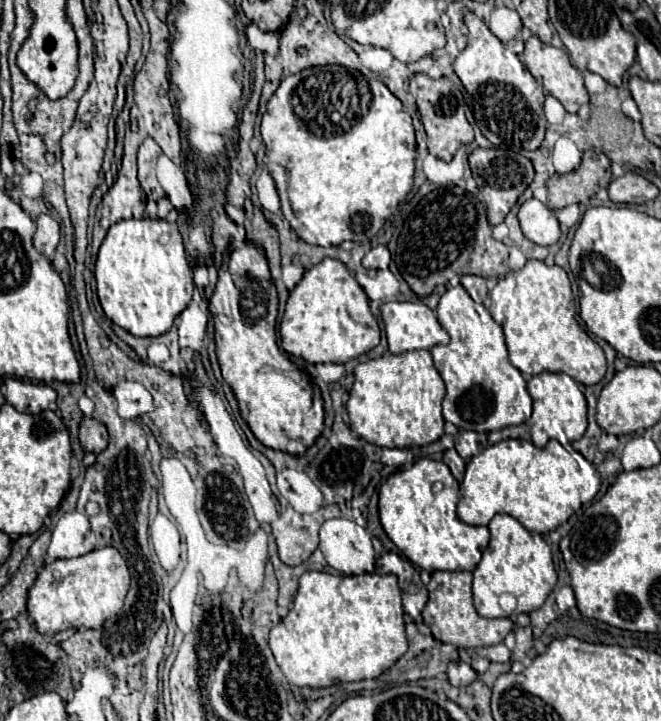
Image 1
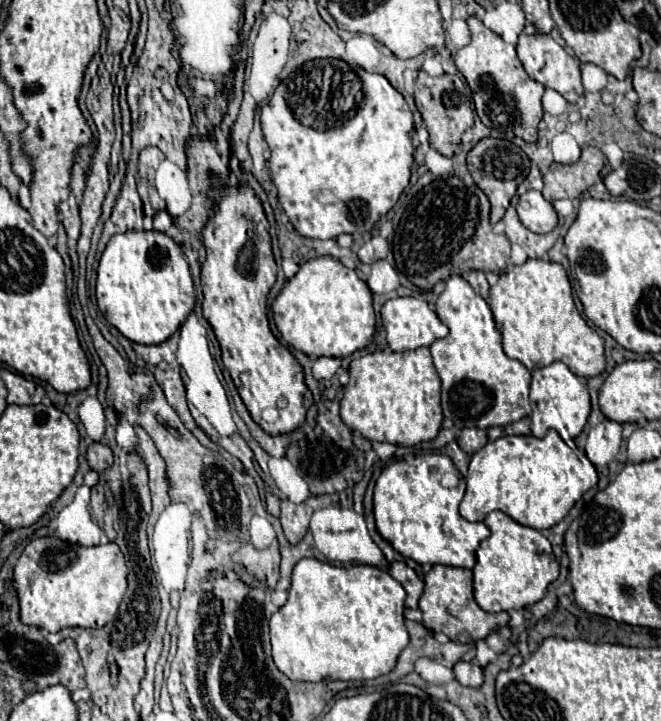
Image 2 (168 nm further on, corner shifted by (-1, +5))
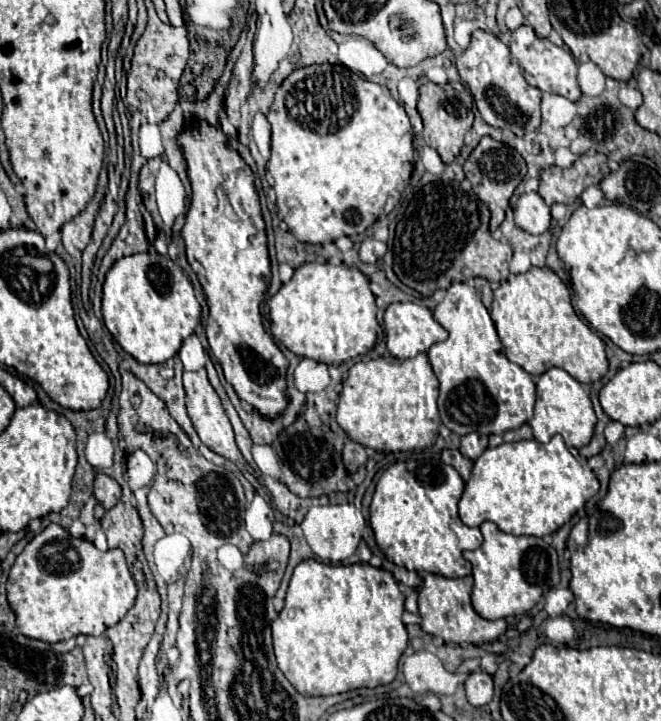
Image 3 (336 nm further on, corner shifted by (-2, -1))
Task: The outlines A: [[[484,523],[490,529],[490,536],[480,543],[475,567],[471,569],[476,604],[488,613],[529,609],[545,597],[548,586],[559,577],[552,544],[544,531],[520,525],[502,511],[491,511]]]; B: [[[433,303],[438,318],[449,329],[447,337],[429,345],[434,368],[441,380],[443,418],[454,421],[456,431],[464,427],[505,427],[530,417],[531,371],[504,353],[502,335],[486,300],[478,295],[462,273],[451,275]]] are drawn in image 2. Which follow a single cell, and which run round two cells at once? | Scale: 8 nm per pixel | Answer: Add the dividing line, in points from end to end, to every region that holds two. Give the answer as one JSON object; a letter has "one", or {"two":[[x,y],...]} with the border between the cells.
{"A":"one","B":"one"}

